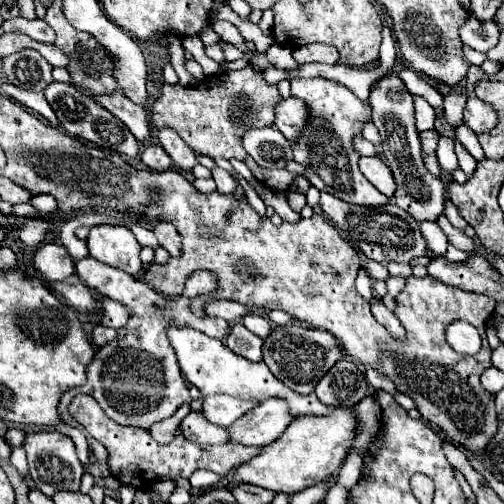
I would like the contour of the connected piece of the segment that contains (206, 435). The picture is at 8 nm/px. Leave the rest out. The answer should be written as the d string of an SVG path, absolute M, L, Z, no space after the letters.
M190 411L188 417L184 417L184 421L180 423L180 427L190 441L196 441L200 445L222 445L224 441L230 441L226 427L210 423L202 413L196 411Z

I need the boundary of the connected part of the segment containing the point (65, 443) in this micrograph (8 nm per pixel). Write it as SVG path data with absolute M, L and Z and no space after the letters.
M38 431L38 433L26 433L24 437L24 449L28 455L28 465L30 465L30 477L36 483L36 487L52 497L60 489L68 491L78 491L80 479L84 475L84 467L76 457L74 443L68 435L60 431Z

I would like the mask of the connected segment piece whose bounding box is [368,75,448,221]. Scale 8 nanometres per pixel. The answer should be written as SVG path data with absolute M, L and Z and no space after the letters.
M388 75L372 87L368 101L372 105L372 121L382 137L386 165L390 167L396 181L396 193L394 193L396 205L406 213L410 213L416 221L436 221L444 213L448 193L442 179L432 175L422 161L420 139L414 125L412 95L408 93L406 85L400 81L398 75Z

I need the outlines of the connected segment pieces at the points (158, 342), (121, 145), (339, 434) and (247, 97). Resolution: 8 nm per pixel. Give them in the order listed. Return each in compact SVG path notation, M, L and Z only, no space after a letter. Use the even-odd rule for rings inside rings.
M84 257L76 263L76 273L78 277L92 289L100 291L102 295L116 299L124 303L132 317L126 327L118 329L118 339L100 347L94 355L94 359L88 365L88 381L80 387L68 389L58 405L60 417L66 421L66 424L77 427L84 431L74 418L68 413L68 405L78 393L92 395L104 413L114 419L120 425L132 425L132 427L142 427L150 429L154 423L170 417L176 413L180 403L190 403L190 393L188 385L180 373L176 355L172 345L164 337L166 325L178 325L178 327L194 327L210 337L224 339L230 333L230 325L224 319L218 317L196 317L190 311L190 301L198 295L208 295L218 289L218 279L216 273L204 270L194 272L186 281L184 293L176 299L168 299L160 293L156 293L150 285L146 285L142 279L136 279L112 265L106 265L102 261L96 261L94 257ZM154 305L160 309L154 311Z
M54 81L44 89L44 95L46 95L50 107L54 109L56 117L60 119L62 127L68 131L68 135L90 141L90 143L94 143L102 149L114 149L114 151L118 151L122 155L128 155L128 157L138 155L138 141L130 133L130 129L120 119L116 119L108 109L104 109L100 103L96 103L94 99L78 93L78 89L72 87L70 83L56 83Z
M330 407L328 415L302 415L296 417L288 429L270 445L262 447L262 453L252 461L240 465L234 473L234 483L252 483L274 493L298 493L310 485L334 477L344 463L354 437L358 435L358 419L350 407Z
M246 67L216 77L206 77L194 87L162 85L162 91L152 103L150 119L156 129L174 129L184 139L184 143L198 155L242 161L242 135L248 129L272 125L272 105L278 99L278 89L266 85L260 71Z

